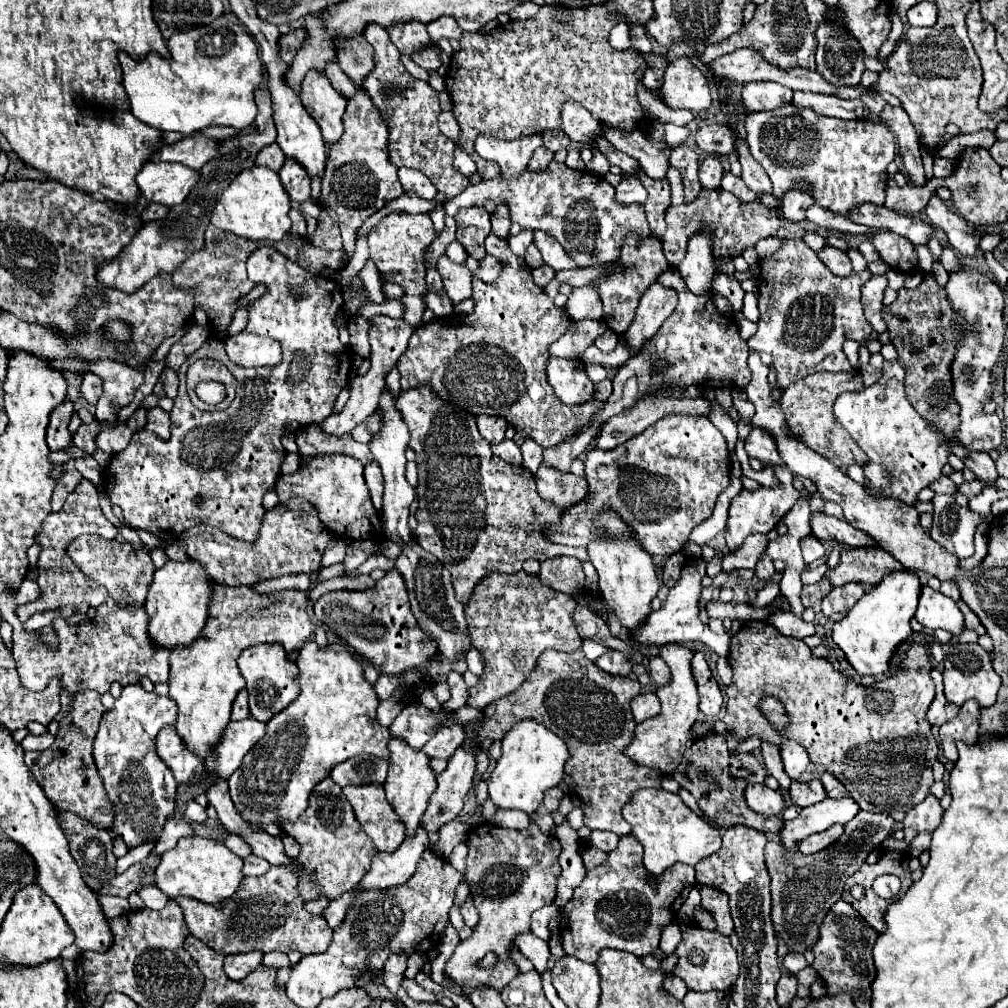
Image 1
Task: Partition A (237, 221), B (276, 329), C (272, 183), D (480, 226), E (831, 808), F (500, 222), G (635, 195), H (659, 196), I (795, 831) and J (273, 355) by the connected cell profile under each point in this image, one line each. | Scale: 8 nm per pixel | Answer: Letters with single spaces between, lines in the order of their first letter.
A C
B
D
E I
F
G
H
J

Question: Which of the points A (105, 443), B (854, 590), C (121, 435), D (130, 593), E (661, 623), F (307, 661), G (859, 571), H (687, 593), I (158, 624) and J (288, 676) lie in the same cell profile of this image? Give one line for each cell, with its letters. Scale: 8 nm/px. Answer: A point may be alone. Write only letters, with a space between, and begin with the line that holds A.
A C
B
D
E H
F
G
I
J

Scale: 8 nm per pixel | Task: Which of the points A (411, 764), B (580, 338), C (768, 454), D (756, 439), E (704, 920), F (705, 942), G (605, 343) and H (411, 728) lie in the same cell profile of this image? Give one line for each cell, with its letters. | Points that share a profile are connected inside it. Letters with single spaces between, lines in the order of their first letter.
A
B
C D
E
F
G
H

